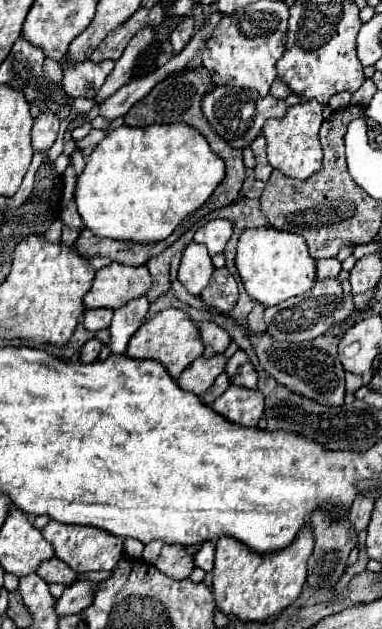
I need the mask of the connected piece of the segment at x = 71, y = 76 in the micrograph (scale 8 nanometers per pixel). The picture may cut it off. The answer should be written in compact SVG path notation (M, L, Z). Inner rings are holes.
M84 61L64 71L62 87L70 97L94 99L100 87L104 85L106 77L112 73L112 69L114 69L114 61L104 61L104 63Z

